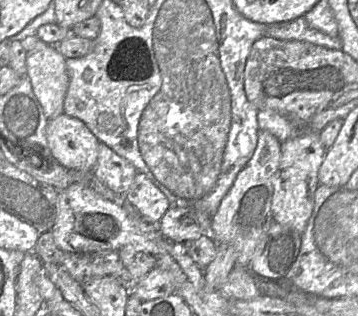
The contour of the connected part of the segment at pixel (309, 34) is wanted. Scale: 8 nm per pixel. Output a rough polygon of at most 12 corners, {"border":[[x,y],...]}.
{"border":[[304,17],[269,25],[267,36],[342,50],[339,37],[311,28]]}

